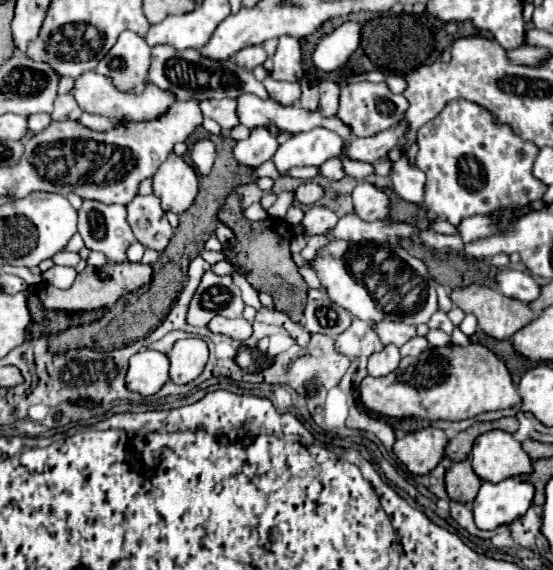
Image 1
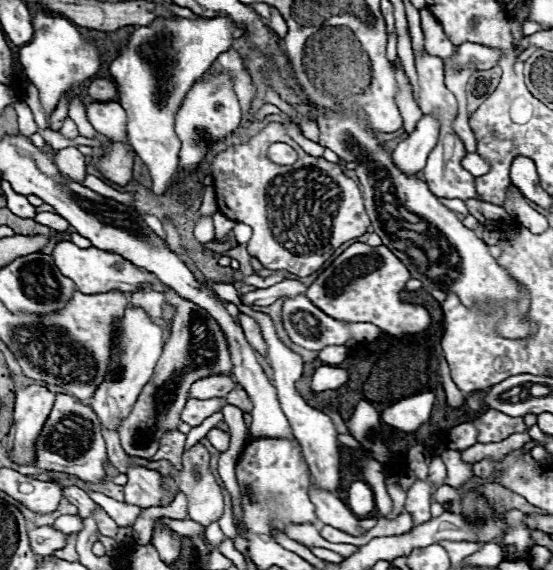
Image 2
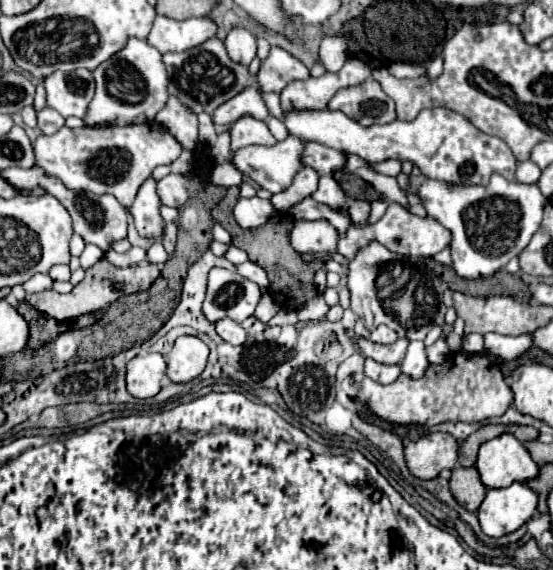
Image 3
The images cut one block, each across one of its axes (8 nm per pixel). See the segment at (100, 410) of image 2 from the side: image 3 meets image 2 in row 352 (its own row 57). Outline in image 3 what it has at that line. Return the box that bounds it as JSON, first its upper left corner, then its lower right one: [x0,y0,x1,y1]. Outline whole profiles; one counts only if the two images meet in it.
[84,38,166,126]

